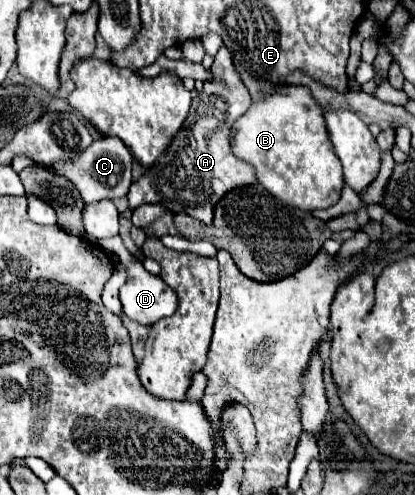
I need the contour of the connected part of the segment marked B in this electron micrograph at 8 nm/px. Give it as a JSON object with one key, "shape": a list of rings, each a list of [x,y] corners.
{"shape":[[[286,84],[266,100],[254,102],[232,126],[232,152],[252,164],[258,182],[286,206],[312,212],[330,208],[340,200],[342,164],[328,140],[322,106],[304,86]]]}

